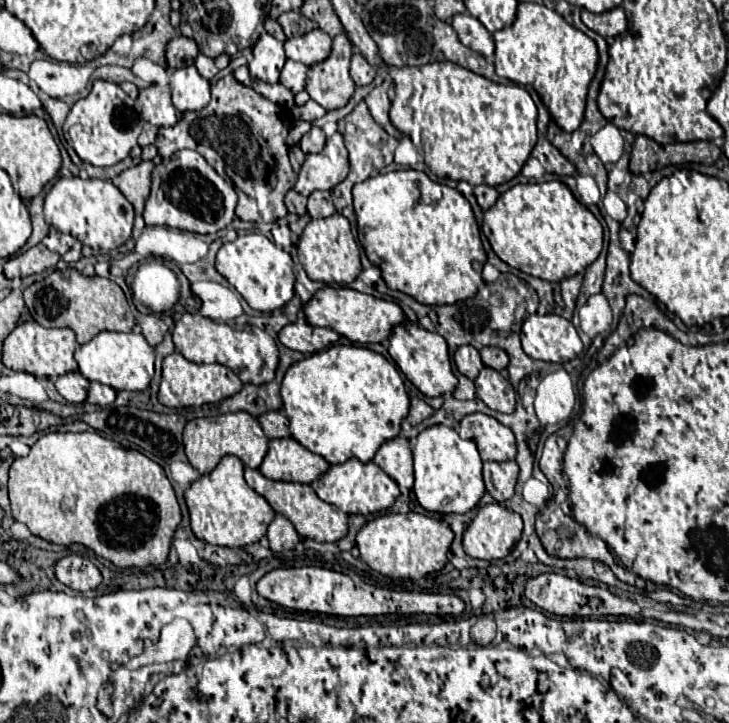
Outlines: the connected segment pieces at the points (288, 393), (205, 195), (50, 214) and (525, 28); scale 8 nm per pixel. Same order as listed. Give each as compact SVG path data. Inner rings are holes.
M333 344L295 362L285 372L281 396L285 400L285 416L289 418L291 436L307 450L323 456L329 464L343 464L349 458L361 462L373 460L381 444L401 432L401 420L409 412L409 396L399 370L381 354L353 344Z
M179 150L175 156L165 158L159 166L153 170L153 186L151 194L145 204L145 224L147 226L169 226L169 228L179 228L185 232L195 232L195 234L211 234L223 230L227 224L231 224L235 216L235 206L237 206L237 192L233 184L225 178L221 178L213 166L207 164L207 160L195 152L195 150Z
M59 178L45 196L45 220L59 232L67 232L73 238L95 250L113 250L125 244L133 230L133 206L109 180L81 180Z
M521 2L515 22L493 34L497 76L515 84L531 84L549 108L557 126L573 132L583 122L585 98L589 82L597 70L597 44L581 30L565 22L565 18L547 6Z

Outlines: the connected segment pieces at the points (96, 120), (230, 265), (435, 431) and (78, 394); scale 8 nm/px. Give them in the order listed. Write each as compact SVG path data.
M97 80L93 82L89 96L81 98L71 108L63 124L63 134L67 144L79 154L83 162L93 166L113 166L129 156L131 148L137 144L143 124L145 122L135 106L135 100L131 100L115 82Z
M245 234L237 236L233 242L225 242L219 252L217 252L217 262L215 268L221 276L229 280L231 286L237 288L237 292L245 298L245 302L259 312L273 312L275 308L287 304L293 296L293 284L295 284L295 274L293 274L293 260L291 256L277 248L269 238L263 234Z
M429 426L419 432L413 442L414 485L413 492L419 504L429 512L441 514L463 514L477 506L485 494L483 484L483 461L479 450L471 440L463 440L453 428Z
M69 372L69 374L57 376L57 378L55 378L55 386L57 386L57 392L59 392L67 402L79 404L79 402L85 402L85 400L87 400L89 380L83 378L79 372Z

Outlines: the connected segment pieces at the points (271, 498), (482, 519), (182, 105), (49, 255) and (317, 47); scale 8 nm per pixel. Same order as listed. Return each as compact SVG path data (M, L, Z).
M245 468L245 480L247 484L261 494L277 514L285 516L287 520L291 520L291 524L295 526L295 530L299 532L299 536L303 538L311 538L317 542L337 542L347 534L347 514L337 510L335 506L323 502L309 484L299 484L299 482L277 482L277 480L269 480L265 478L259 470L255 468Z
M493 502L479 508L463 534L463 550L481 560L505 558L519 542L523 520L517 512Z
M195 66L175 70L169 78L173 104L179 112L201 110L209 104L209 80L199 76Z
M37 244L29 248L27 252L21 252L7 260L5 264L5 276L7 278L23 278L31 274L41 274L49 268L53 268L61 260L59 254L51 252L43 244Z
M315 28L309 34L303 34L299 38L289 38L285 42L285 54L291 60L303 62L305 66L313 66L317 62L323 62L331 52L331 38Z

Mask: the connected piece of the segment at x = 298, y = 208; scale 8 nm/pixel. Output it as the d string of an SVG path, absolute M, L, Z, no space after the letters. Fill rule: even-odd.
M294 189L289 190L285 196L285 206L289 208L289 212L299 216L303 216L307 212L307 201L307 197L295 192Z

